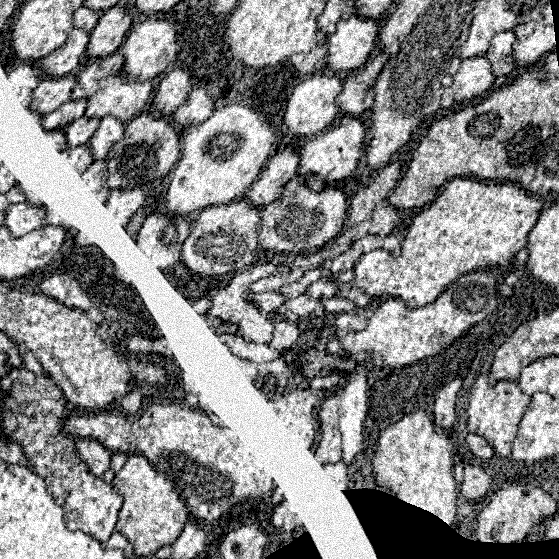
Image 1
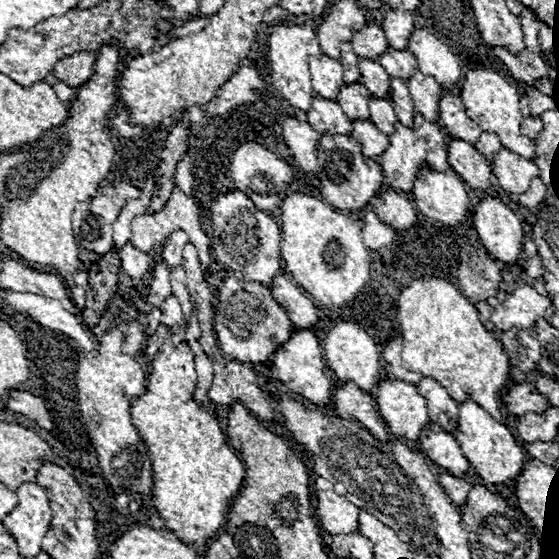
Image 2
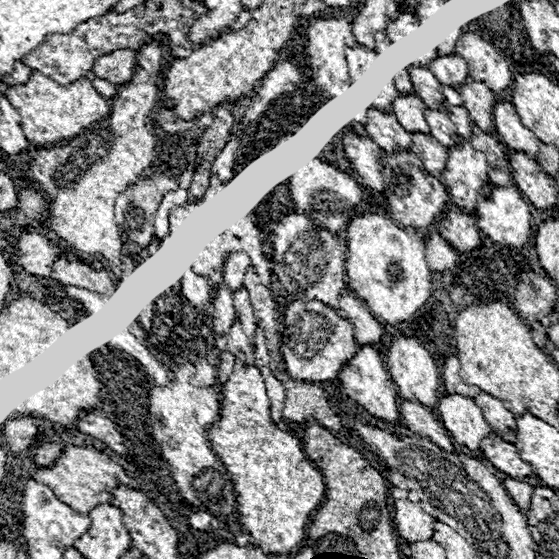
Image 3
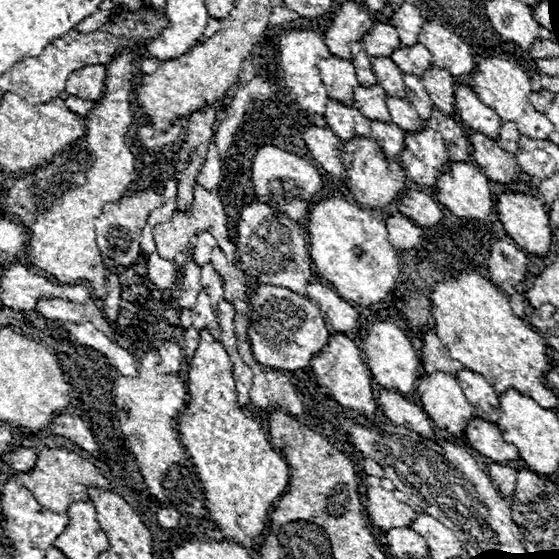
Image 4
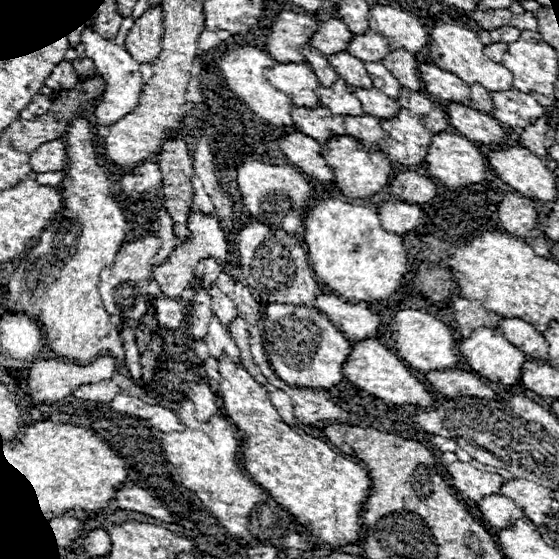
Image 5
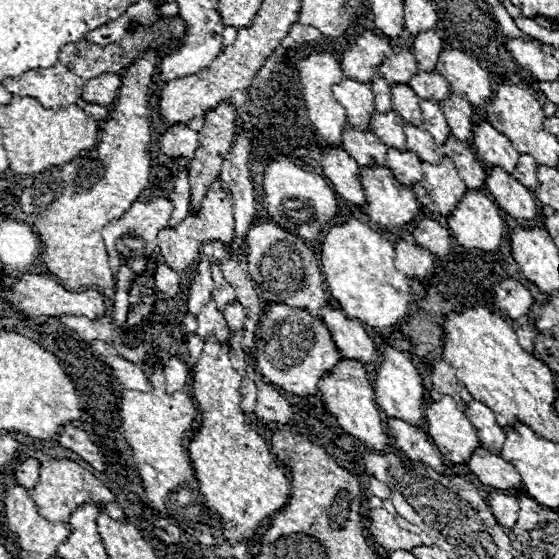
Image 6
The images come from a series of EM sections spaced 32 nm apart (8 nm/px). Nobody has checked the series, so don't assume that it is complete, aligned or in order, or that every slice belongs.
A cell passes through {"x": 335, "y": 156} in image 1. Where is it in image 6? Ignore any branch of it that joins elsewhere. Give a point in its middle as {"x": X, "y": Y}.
{"x": 346, "y": 391}

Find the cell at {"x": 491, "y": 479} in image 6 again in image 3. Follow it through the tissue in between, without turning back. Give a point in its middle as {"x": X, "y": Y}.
{"x": 501, "y": 453}

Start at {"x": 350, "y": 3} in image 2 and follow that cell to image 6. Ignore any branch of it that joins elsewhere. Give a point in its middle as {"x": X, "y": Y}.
{"x": 358, "y": 63}

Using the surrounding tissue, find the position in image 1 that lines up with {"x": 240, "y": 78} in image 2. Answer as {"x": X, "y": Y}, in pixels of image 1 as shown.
{"x": 56, "y": 295}

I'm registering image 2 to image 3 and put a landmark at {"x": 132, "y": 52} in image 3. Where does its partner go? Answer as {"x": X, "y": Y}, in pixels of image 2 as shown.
{"x": 92, "y": 51}

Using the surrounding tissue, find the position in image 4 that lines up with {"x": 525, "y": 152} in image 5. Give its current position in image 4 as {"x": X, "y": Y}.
{"x": 535, "y": 205}

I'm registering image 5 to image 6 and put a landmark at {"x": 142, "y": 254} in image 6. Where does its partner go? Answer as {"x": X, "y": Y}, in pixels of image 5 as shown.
{"x": 139, "y": 295}

